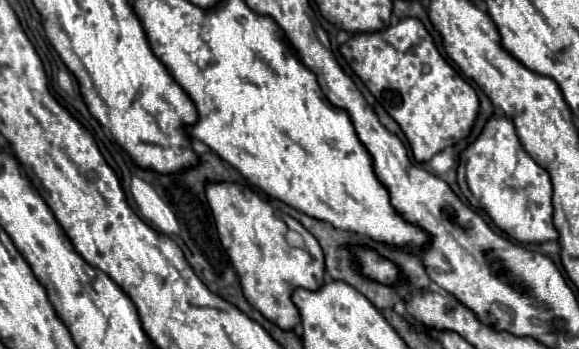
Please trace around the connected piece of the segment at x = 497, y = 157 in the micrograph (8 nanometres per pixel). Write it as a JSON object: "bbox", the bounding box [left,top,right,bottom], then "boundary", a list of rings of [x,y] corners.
{"bbox":[458,115,558,243],"boundary":[[[492,115],[482,133],[458,155],[458,185],[464,197],[470,201],[474,209],[484,209],[496,227],[500,227],[504,233],[508,233],[512,239],[520,243],[546,243],[546,241],[556,241],[558,231],[552,221],[552,181],[550,175],[544,167],[540,167],[522,147],[514,123],[508,117]]]}

